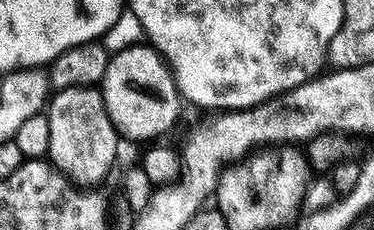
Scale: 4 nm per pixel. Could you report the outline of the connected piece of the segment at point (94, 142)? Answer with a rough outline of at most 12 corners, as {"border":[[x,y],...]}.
{"border":[[99,88],[55,90],[47,160],[81,187],[122,146]]}

